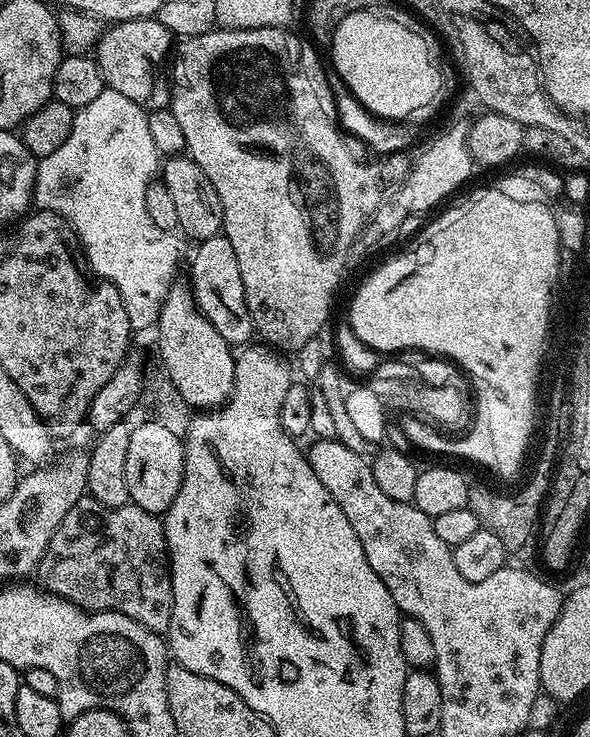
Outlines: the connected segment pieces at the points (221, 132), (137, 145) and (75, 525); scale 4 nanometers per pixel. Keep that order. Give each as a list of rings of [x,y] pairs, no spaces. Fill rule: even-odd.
[[[217,27],[206,34],[181,39],[175,45],[174,55],[170,60],[170,88],[172,84],[170,110],[182,129],[187,155],[192,157],[195,164],[202,166],[206,178],[214,182],[218,198],[222,198],[224,215],[222,235],[230,242],[230,246],[234,246],[234,255],[238,258],[238,270],[242,274],[242,286],[246,290],[246,306],[252,315],[252,327],[265,345],[284,354],[295,354],[302,346],[306,346],[306,342],[321,335],[320,327],[327,322],[328,315],[332,312],[332,299],[336,296],[340,275],[344,272],[344,263],[346,265],[349,263],[352,243],[356,241],[356,237],[371,220],[372,215],[385,203],[386,198],[391,197],[392,193],[403,184],[410,171],[410,160],[407,160],[408,156],[404,154],[385,155],[377,159],[377,164],[367,164],[352,153],[351,146],[346,142],[348,140],[345,133],[337,123],[336,106],[332,100],[330,86],[327,85],[325,65],[320,65],[315,52],[317,49],[307,39],[305,40],[295,36],[288,28],[234,30]]]
[[[105,87],[102,94],[98,94],[98,98],[94,98],[94,102],[90,102],[86,106],[82,106],[73,115],[72,129],[70,130],[70,138],[66,138],[66,142],[62,142],[62,146],[58,146],[58,150],[54,150],[54,154],[39,157],[36,165],[36,184],[32,187],[32,195],[34,204],[37,209],[45,212],[57,212],[66,223],[72,225],[72,229],[76,231],[76,237],[80,240],[80,247],[84,249],[84,256],[88,260],[88,264],[97,276],[106,278],[118,290],[118,294],[122,294],[122,302],[126,306],[126,318],[130,322],[130,326],[134,330],[140,328],[151,329],[155,325],[156,319],[160,317],[162,302],[169,289],[172,288],[176,277],[176,267],[180,264],[180,240],[181,237],[176,232],[167,232],[161,230],[159,226],[154,226],[150,214],[146,214],[146,190],[153,181],[155,174],[162,164],[162,153],[154,146],[150,135],[150,122],[148,121],[148,112],[145,105],[135,104],[130,98],[118,94],[118,90]],[[76,160],[100,160],[100,164],[104,164],[104,160],[120,160],[120,164],[116,164],[116,168],[71,168],[70,165],[76,164]]]
[[[91,498],[74,502],[54,532],[36,574],[47,591],[71,601],[86,612],[121,612],[150,631],[161,634],[167,633],[170,626],[174,594],[164,522],[160,516],[142,510],[134,503],[126,503],[121,508],[107,508]]]

